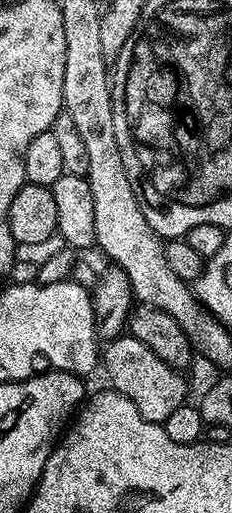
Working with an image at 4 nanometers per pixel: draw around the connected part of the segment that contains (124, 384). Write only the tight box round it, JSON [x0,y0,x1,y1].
[101,335,187,423]

